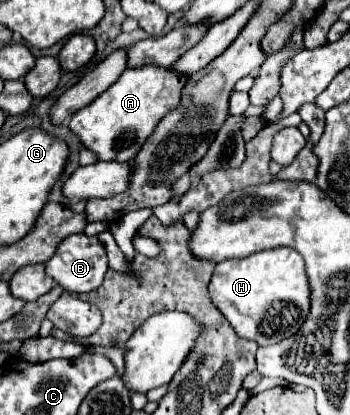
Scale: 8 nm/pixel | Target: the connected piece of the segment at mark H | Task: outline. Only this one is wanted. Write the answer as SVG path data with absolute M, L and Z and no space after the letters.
M289 247L267 249L243 259L225 259L217 263L209 295L235 333L255 341L259 347L275 345L297 335L311 309L311 287L303 257Z

